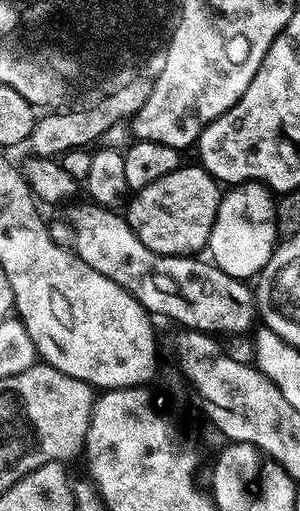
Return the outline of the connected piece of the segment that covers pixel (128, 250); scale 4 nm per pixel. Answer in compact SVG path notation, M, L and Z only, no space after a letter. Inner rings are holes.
M86 201L84 205L75 207L70 214L72 226L75 227L76 248L75 252L90 267L113 279L119 286L123 287L132 297L142 303L149 314L158 317L169 317L177 321L178 326L185 330L196 330L202 333L221 335L244 335L257 324L258 308L256 306L255 292L250 288L247 280L239 277L226 275L218 266L212 264L211 260L196 261L195 256L171 257L162 255L160 252L150 251L148 247L133 233L125 216L116 214L115 210L107 206L101 206Z

